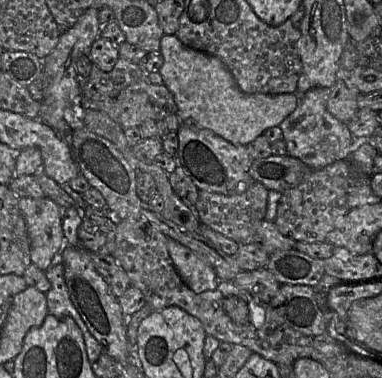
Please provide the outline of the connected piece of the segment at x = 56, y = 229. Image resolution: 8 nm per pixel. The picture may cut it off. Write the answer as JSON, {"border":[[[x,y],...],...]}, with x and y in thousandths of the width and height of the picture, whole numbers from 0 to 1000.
{"border":[[[115,521],[50,524],[50,550],[71,598],[84,698],[118,717],[149,690],[173,648],[160,548]]]}

